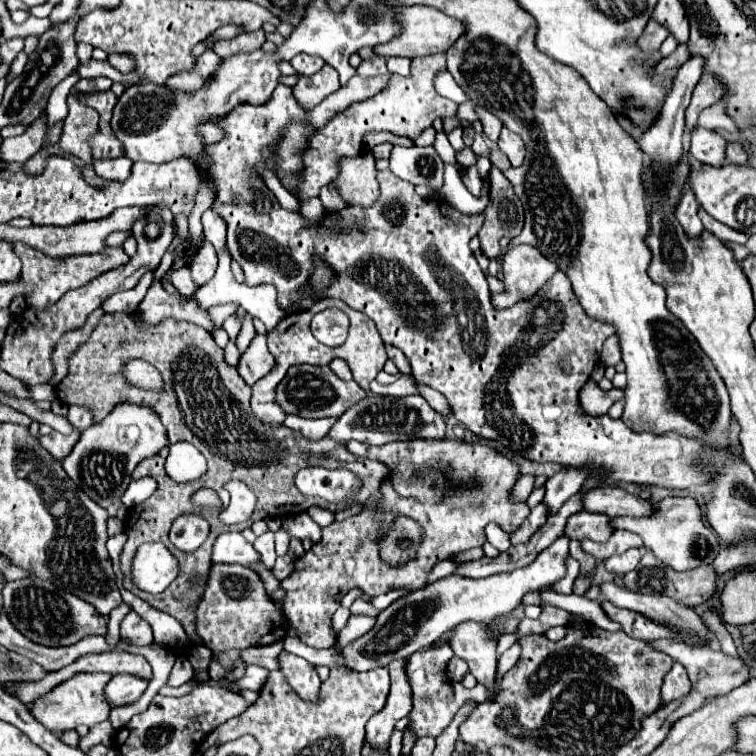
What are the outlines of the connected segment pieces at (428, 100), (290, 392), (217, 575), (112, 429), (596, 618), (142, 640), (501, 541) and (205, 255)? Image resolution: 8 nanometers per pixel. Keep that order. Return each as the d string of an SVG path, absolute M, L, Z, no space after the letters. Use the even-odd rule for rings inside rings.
M436 54L436 56L424 56L424 58L416 58L412 60L412 76L410 78L402 78L398 74L394 74L390 80L392 84L376 94L372 100L364 100L360 104L352 104L352 108L348 108L346 112L342 112L340 116L336 116L326 128L322 128L312 140L310 140L310 148L304 156L304 164L306 170L302 174L300 180L300 196L302 198L312 198L318 196L320 188L324 184L328 184L332 178L338 176L340 172L340 158L348 158L348 156L358 156L362 152L362 136L370 130L386 130L392 132L396 136L408 136L408 138L416 138L424 128L432 126L434 118L440 116L454 116L458 104L454 104L452 100L442 98L432 80L434 80L434 72L438 70L446 70L446 54Z
M300 364L292 366L288 370L288 378L280 382L280 388L276 390L278 404L288 412L288 414L298 414L304 418L328 418L328 416L340 416L344 410L348 410L356 400L362 400L366 392L354 382L344 382L340 380L330 366L310 366L310 364Z
M212 564L206 582L206 592L196 610L198 636L212 652L232 648L244 650L262 644L274 644L288 632L288 620L282 610L270 600L260 576L240 564ZM284 620L284 626L282 626Z
M122 402L102 422L92 424L80 434L72 452L62 460L62 468L96 504L112 508L126 492L140 460L158 454L164 446L168 446L168 436L158 414L148 406ZM118 474L122 474L122 480L118 480Z
M551 590L541 592L540 598L541 602L557 604L557 607L572 612L574 616L578 616L578 618L582 618L602 630L610 630L610 632L620 630L618 622L608 618L608 614L604 612L604 608L598 600L588 600L588 598L582 598L576 594L559 594Z
M134 610L128 612L128 616L120 624L120 636L132 640L134 644L152 644L152 628L146 620L142 620Z
M488 524L488 528L486 528L486 536L488 536L488 542L490 542L494 548L498 548L500 552L504 552L504 550L510 548L508 534L504 534L502 528L496 526L496 524Z
M210 242L200 246L200 250L196 252L196 256L194 256L194 260L190 262L188 268L190 268L192 278L198 286L212 280L212 276L216 272L216 250L214 250L214 246Z

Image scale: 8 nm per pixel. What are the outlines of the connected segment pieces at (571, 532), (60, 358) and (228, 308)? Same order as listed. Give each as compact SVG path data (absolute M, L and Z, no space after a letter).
M582 510L578 514L574 514L568 524L566 524L566 534L572 540L584 540L590 538L594 542L604 542L612 536L614 528L610 526L612 518L598 514L598 512L588 512Z
M101 307L97 308L88 316L86 324L80 328L80 330L70 330L66 332L58 344L54 346L52 350L52 364L54 364L54 376L48 380L48 384L52 384L52 388L56 388L62 378L68 374L68 356L72 352L76 352L76 348L80 344L84 344L84 340L88 340L88 336L92 334L92 330L96 328L98 320L104 315L104 311Z
M222 304L222 306L210 308L210 310L208 310L208 314L210 314L210 318L214 320L216 328L220 328L220 326L222 326L222 322L224 322L230 314L234 314L238 308L240 308L238 304Z

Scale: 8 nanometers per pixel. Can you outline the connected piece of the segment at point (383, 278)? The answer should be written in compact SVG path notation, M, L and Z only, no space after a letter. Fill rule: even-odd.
M278 84L272 93L269 101L263 106L250 106L250 104L240 104L240 108L234 108L224 120L218 120L216 124L222 126L226 130L226 136L222 142L216 142L216 144L210 144L208 146L208 156L212 160L212 176L216 180L216 188L218 188L218 194L216 194L216 202L214 202L214 210L224 216L226 224L228 224L228 248L230 248L230 254L232 258L242 266L244 270L244 276L246 276L246 284L248 286L258 286L258 284L274 284L276 286L276 296L278 296L278 306L282 310L290 308L302 294L302 290L310 284L310 278L314 274L314 256L320 256L324 260L324 264L336 274L336 280L326 286L324 290L316 292L318 298L338 298L338 300L344 300L348 306L352 306L354 310L360 310L364 312L368 318L374 320L384 344L392 344L396 348L400 348L404 352L404 356L410 360L412 364L412 376L418 384L426 384L434 390L438 390L440 394L446 396L454 416L458 422L462 422L468 430L472 430L474 434L482 436L482 438L488 438L488 440L496 440L500 444L504 444L510 452L516 452L528 460L536 460L536 462L556 462L556 464L592 464L592 474L598 472L600 468L606 472L606 478L608 480L614 480L614 482L634 482L634 484L644 484L644 486L662 486L662 488L674 488L674 490L682 490L682 488L690 488L690 486L700 486L700 484L710 484L718 470L724 468L724 464L734 458L734 456L742 456L742 446L740 446L740 440L738 440L738 432L740 432L740 426L734 418L730 418L730 428L728 428L728 450L718 450L714 456L708 458L708 464L714 466L714 470L702 466L698 460L702 458L706 446L702 440L698 438L688 438L688 436L680 436L676 432L666 432L666 434L648 434L648 432L632 432L628 426L624 426L622 420L614 420L610 418L608 414L602 414L602 416L590 416L590 414L584 414L584 410L580 408L580 402L578 402L578 392L580 392L580 386L584 384L584 380L590 378L590 372L592 368L596 366L596 360L600 358L600 350L602 350L602 344L604 340L614 334L614 326L602 322L602 320L596 320L596 318L590 318L584 308L580 306L580 302L576 300L574 292L572 292L572 286L570 286L570 280L564 272L556 272L532 298L528 300L520 300L518 304L514 304L512 308L508 310L494 310L492 304L490 304L490 290L488 290L488 284L486 284L486 276L484 272L480 270L476 258L472 256L470 248L468 248L468 242L472 236L478 234L482 222L484 222L484 214L478 212L478 214L462 214L460 210L456 210L452 204L448 202L438 202L436 198L420 198L416 192L414 192L414 186L412 184L406 184L402 182L400 178L392 176L390 170L382 170L378 172L378 182L380 182L380 200L374 202L374 206L370 208L362 208L362 206L346 206L342 210L336 210L336 212L326 212L318 222L310 222L306 216L302 216L300 212L292 212L292 210L284 210L280 206L280 202L276 200L276 196L264 186L264 182L256 176L250 176L254 174L252 172L252 166L258 164L258 162L270 162L272 158L272 144L276 142L276 138L280 138L280 130L284 130L284 126L292 120L296 120L298 116L304 118L304 110L296 104L296 98L292 96L292 88ZM488 424L488 430L482 430L482 426Z

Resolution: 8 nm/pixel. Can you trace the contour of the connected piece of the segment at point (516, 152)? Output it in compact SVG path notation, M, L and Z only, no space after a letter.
M502 128L500 140L498 140L500 150L508 156L512 166L520 166L524 160L524 142L520 140L520 136L516 136L514 132L510 132L508 128Z

